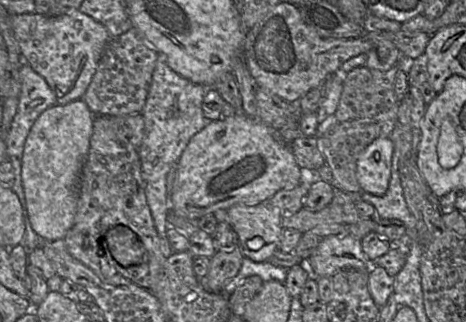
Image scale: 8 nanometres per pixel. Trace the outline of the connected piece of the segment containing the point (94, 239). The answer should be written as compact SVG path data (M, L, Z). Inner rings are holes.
M94 116L90 148L79 178L77 211L64 241L69 253L97 275L110 277L118 273L147 290L156 283L156 277L166 261L147 202L139 152L116 136L105 116ZM116 225L127 226L139 237L147 250L147 262L130 267L118 264L106 239L106 233Z

